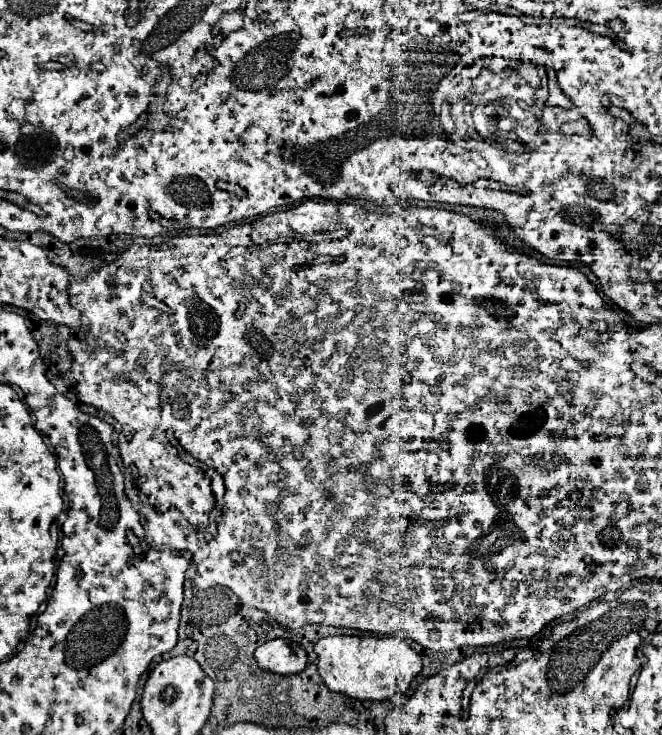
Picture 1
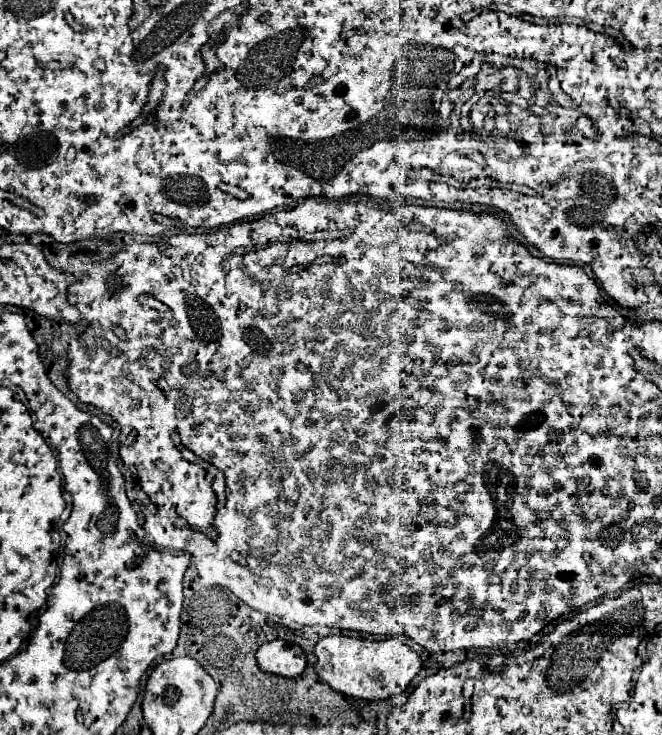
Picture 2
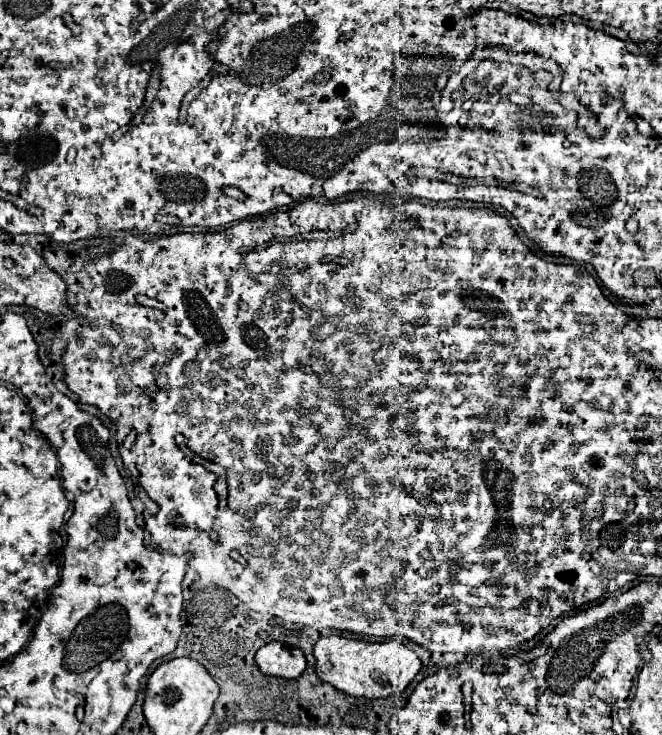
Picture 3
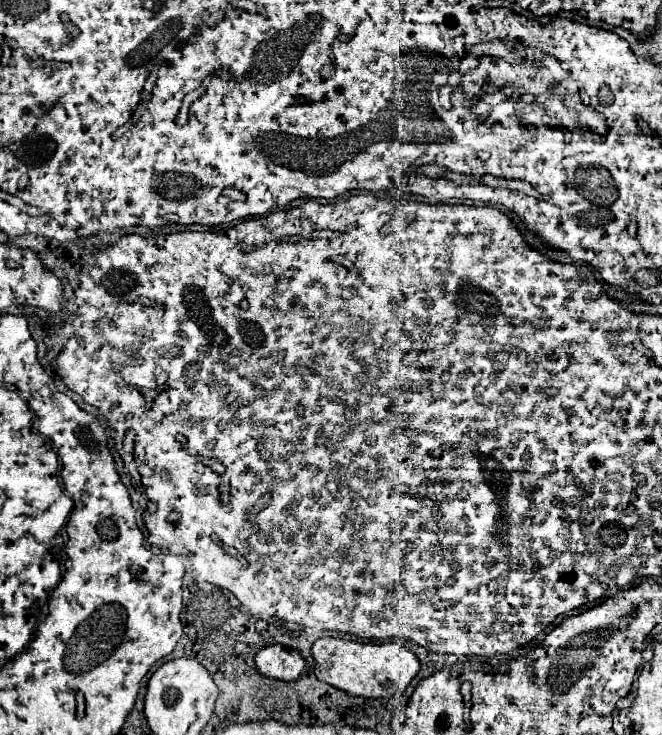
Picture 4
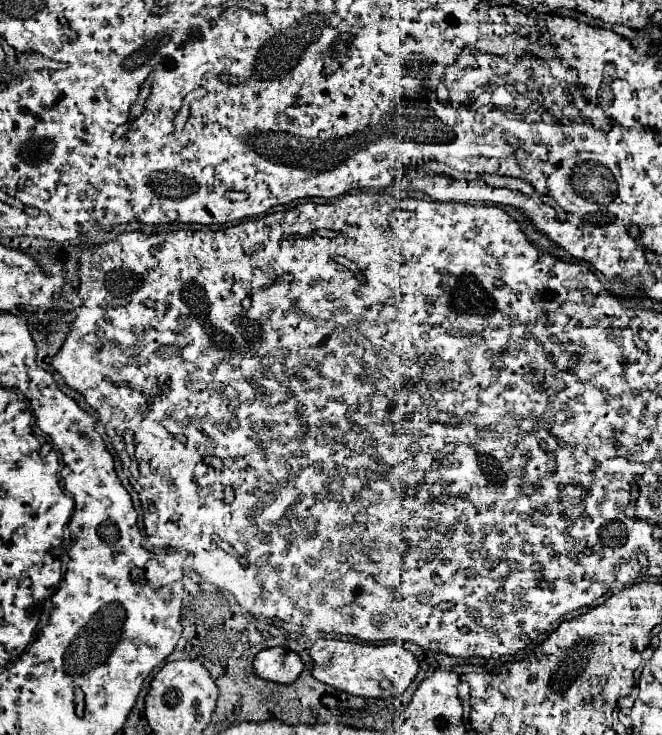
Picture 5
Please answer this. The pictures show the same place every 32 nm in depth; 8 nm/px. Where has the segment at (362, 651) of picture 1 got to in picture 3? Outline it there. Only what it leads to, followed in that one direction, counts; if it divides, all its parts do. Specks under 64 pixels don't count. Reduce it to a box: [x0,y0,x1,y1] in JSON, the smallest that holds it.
[314,636,422,698]

